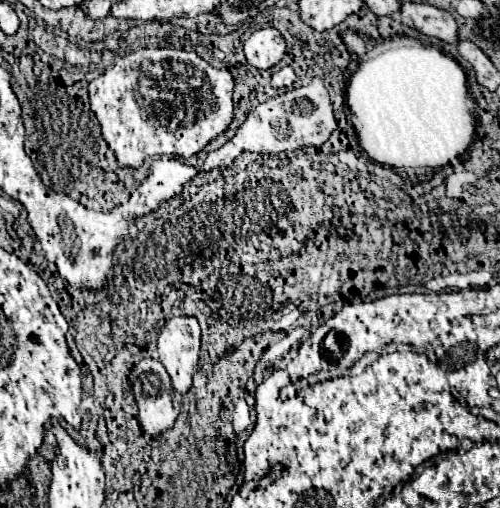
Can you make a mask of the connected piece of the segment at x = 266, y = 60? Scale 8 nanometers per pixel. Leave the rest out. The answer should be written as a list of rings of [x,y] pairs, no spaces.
[[[265,27],[255,31],[247,41],[245,41],[245,57],[247,61],[257,67],[257,69],[271,69],[277,65],[283,55],[285,55],[285,39],[281,33],[273,27]]]

